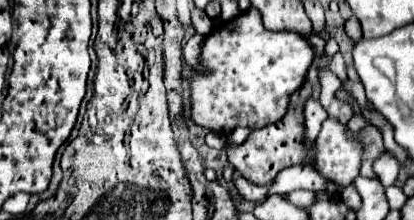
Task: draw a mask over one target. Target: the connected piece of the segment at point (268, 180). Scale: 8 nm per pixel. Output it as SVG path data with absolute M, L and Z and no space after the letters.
M305 83L297 93L293 93L289 113L281 121L277 121L277 125L267 125L265 129L255 129L249 133L249 137L241 145L227 147L229 163L245 179L253 181L255 185L271 185L273 179L277 177L277 173L291 165L305 165L305 163L313 165L315 145L307 145L305 137L303 137L303 133L305 133L303 109L305 109L305 101L311 99L311 93L313 93L313 85Z

